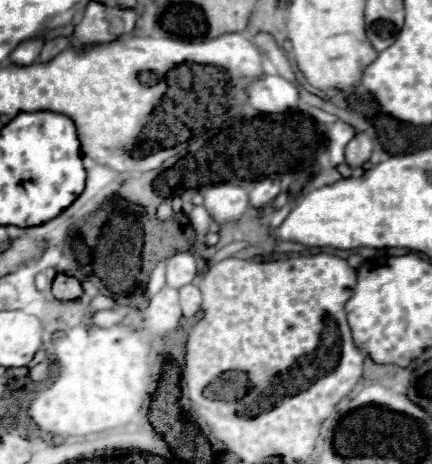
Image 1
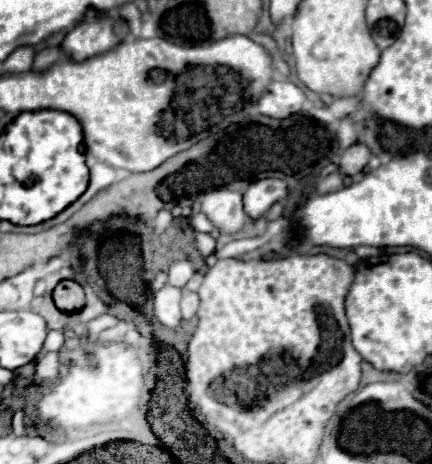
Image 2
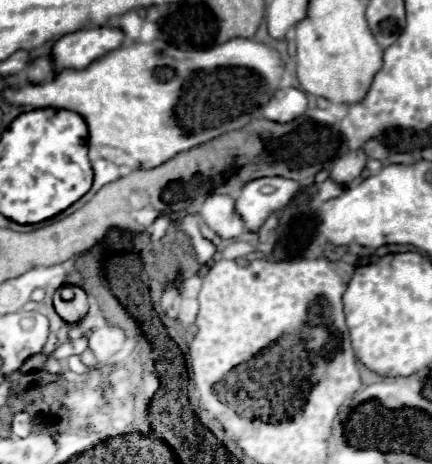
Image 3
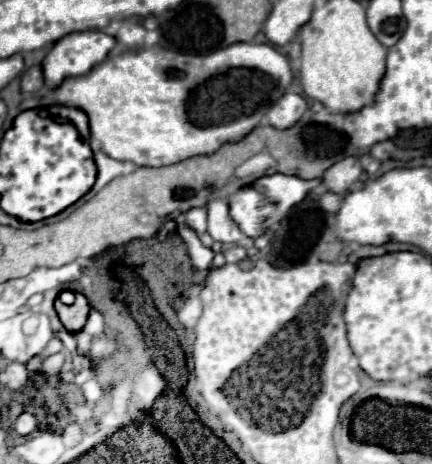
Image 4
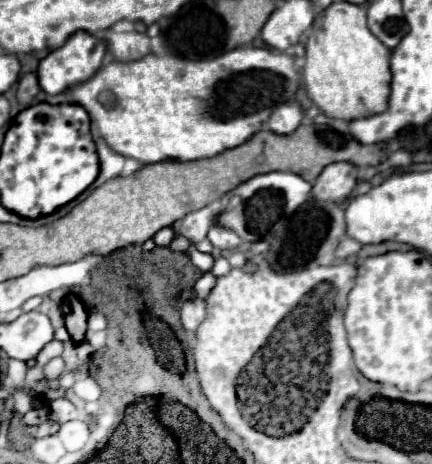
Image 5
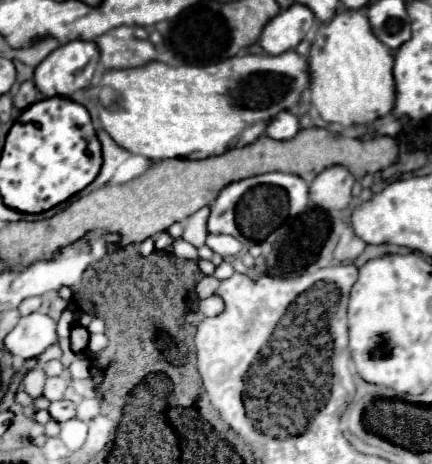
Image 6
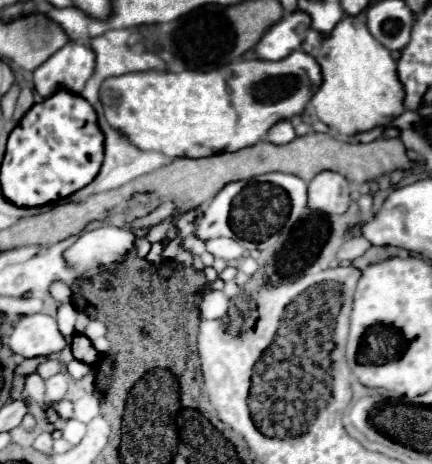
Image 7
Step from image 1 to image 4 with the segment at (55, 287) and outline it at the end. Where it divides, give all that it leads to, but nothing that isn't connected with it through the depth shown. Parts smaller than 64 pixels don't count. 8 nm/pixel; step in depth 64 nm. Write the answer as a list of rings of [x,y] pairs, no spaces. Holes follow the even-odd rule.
[[[76,294],[76,302],[72,306],[66,306],[60,300],[56,300],[56,312],[58,312],[64,328],[70,334],[74,334],[74,332],[84,328],[88,312],[90,312],[90,306],[88,306],[88,302],[86,302],[86,298],[82,294]]]

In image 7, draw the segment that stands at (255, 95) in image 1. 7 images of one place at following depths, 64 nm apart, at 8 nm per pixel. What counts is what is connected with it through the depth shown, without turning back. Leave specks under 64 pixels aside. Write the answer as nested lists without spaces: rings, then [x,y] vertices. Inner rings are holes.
[[[284,120],[280,124],[274,124],[270,128],[270,132],[266,134],[266,142],[272,142],[276,146],[282,146],[282,144],[288,144],[296,138],[294,134],[294,128],[292,128],[292,122],[290,120]]]

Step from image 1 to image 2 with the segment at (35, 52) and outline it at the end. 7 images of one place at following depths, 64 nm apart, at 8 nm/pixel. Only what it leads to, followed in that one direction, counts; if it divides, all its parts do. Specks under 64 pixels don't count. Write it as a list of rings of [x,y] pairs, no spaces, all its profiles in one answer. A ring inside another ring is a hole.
[[[22,46],[16,48],[16,52],[12,52],[6,60],[4,60],[4,72],[28,72],[32,68],[32,60],[34,60],[34,48],[30,46]]]

